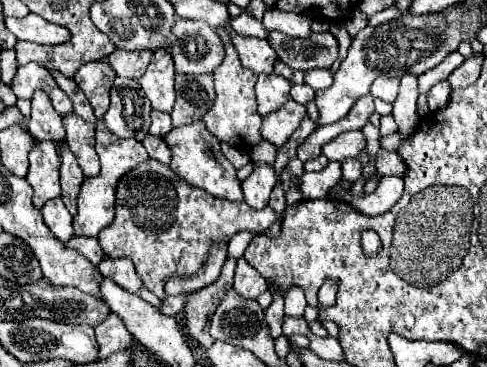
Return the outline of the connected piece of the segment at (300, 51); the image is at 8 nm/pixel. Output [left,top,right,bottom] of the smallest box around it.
[266,31,338,71]

